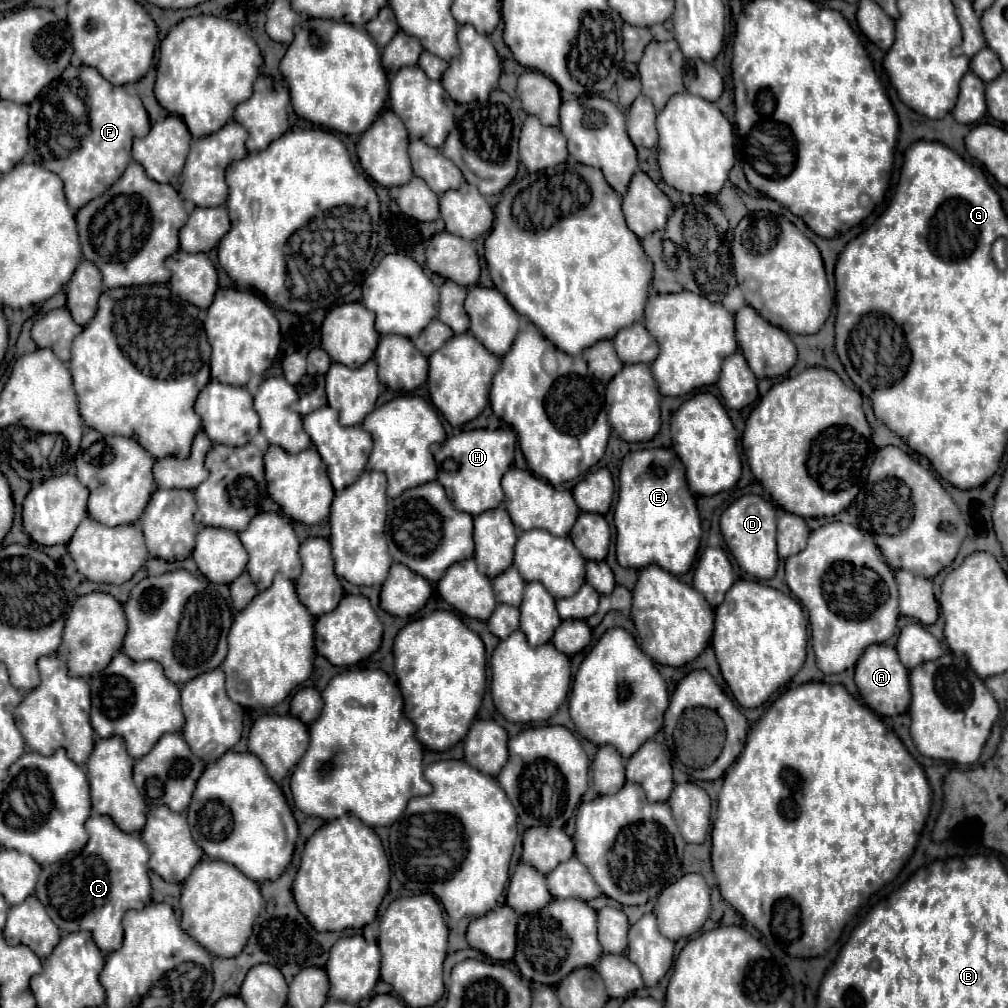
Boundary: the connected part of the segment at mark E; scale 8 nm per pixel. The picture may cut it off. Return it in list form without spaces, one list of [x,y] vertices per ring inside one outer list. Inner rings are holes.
[[[640,449],[622,459],[614,525],[616,557],[622,567],[642,569],[656,563],[674,575],[692,567],[702,527],[696,499],[686,487],[686,473],[674,449]]]

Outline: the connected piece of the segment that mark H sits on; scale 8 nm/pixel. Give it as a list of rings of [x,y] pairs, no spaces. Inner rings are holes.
[[[502,427],[496,431],[490,429],[472,429],[462,431],[458,435],[448,437],[436,451],[436,465],[438,465],[438,481],[444,485],[448,499],[460,511],[480,515],[490,507],[498,507],[504,499],[500,479],[510,469],[514,459],[516,435],[510,427]]]

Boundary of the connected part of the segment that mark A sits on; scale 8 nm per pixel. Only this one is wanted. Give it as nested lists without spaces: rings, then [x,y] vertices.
[[[870,645],[862,659],[856,663],[856,687],[860,691],[862,701],[882,717],[894,717],[908,709],[910,705],[910,683],[908,669],[902,667],[898,653],[888,645]]]

